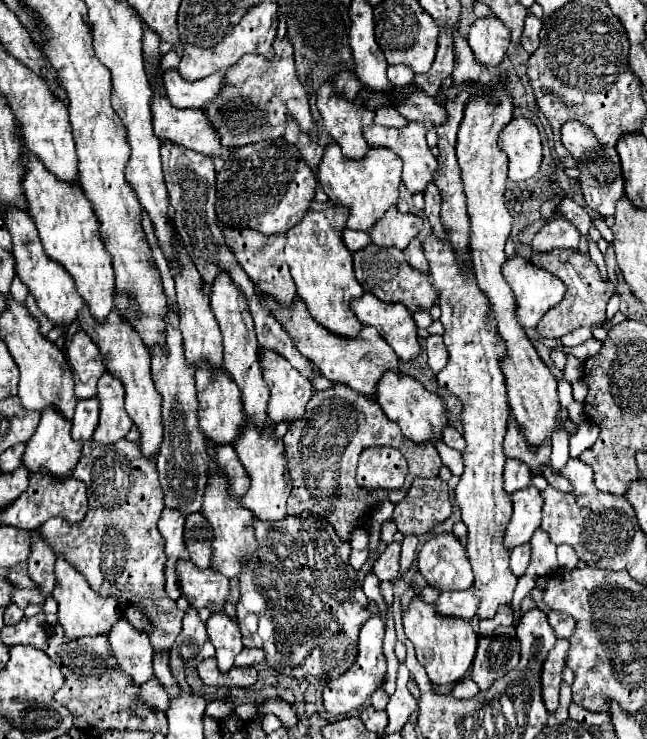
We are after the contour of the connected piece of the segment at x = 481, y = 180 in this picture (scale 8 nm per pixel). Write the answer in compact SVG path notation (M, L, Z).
M507 90L495 96L495 104L485 104L485 100L471 100L467 104L459 132L457 132L457 162L461 168L461 180L465 186L467 212L471 220L471 258L473 274L479 290L489 300L489 316L495 320L495 330L503 340L507 354L501 358L501 372L507 384L507 398L515 420L523 426L523 434L531 446L539 446L545 438L551 438L553 426L557 422L559 398L557 380L551 370L541 362L533 344L525 336L521 324L515 320L515 302L509 284L503 280L501 268L505 264L505 242L511 232L511 214L505 208L503 192L507 180L507 156L497 146L499 130L503 130L513 118L513 102Z

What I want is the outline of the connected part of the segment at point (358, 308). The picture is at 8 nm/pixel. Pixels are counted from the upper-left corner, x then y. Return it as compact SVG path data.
M367 292L355 300L353 312L361 324L377 328L381 338L401 360L409 362L419 356L421 346L417 342L417 326L407 308L401 304L379 304L379 300Z

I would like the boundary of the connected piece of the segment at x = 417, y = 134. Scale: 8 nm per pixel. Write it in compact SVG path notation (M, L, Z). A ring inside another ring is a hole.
M409 122L407 128L383 128L373 124L371 128L365 128L365 140L371 148L389 148L391 152L395 152L401 162L403 162L403 184L411 194L423 194L425 188L433 182L433 172L437 170L437 158L431 154L427 142L425 142L425 134L433 128L433 124L427 122Z

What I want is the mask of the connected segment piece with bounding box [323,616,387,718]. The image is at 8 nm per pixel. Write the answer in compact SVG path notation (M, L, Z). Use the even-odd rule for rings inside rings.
M371 616L359 634L359 648L357 648L357 658L353 662L353 666L343 672L339 678L333 678L325 684L323 688L323 706L331 716L347 716L353 710L361 708L371 694L385 682L385 674L387 674L387 660L383 654L383 636L385 636L385 624L379 616Z

